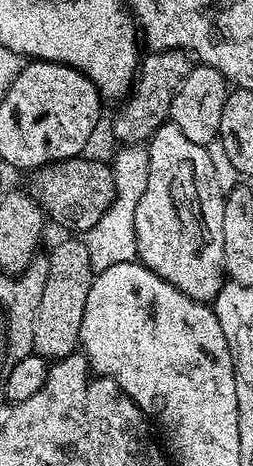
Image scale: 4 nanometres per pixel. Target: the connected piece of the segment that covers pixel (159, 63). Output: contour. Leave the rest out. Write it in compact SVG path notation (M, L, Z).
M178 50L148 52L142 58L130 92L118 104L119 112L116 113L115 120L111 123L111 131L120 139L120 144L146 144L150 140L151 134L161 124L170 120L173 97L177 93L177 89L181 89L185 77L189 77L192 66L188 54Z

